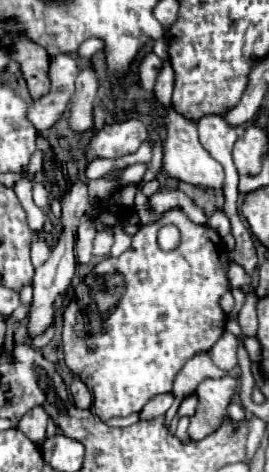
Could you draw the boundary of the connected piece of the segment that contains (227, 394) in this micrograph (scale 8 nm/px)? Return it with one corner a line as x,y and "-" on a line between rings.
223,375
219,379
205,379
199,387
201,397
195,415
189,417
191,423
187,429
191,441
205,439
227,419
227,405
237,393
237,379
231,375

